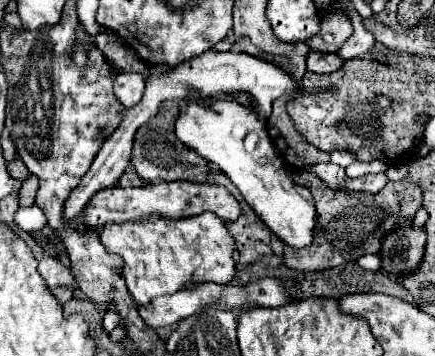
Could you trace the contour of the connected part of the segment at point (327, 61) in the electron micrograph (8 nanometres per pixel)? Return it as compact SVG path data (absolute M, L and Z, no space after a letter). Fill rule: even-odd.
M309 52L305 62L307 62L307 70L317 74L335 72L343 64L343 60L339 60L335 54L323 54L323 52Z

